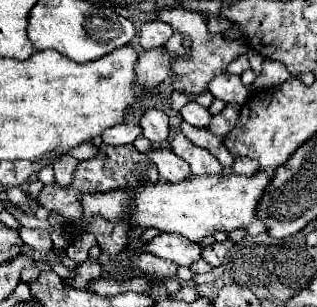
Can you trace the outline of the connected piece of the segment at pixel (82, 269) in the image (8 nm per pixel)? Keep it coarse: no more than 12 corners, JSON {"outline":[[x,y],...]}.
{"outline":[[87,259],[77,265],[73,279],[65,283],[85,289],[91,279],[99,279],[103,271],[97,261]]}

